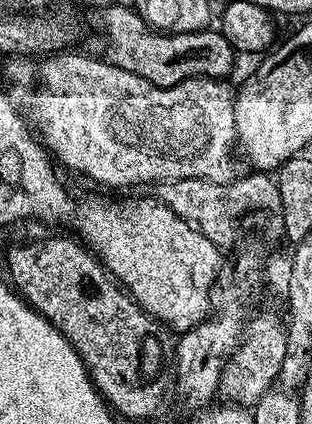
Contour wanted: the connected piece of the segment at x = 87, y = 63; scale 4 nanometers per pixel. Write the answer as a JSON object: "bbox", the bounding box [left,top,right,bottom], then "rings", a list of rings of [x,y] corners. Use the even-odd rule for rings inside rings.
{"bbox":[32,53,237,186],"rings":[[[53,53],[39,63],[36,107],[32,114],[40,125],[38,134],[47,149],[70,169],[104,186],[140,186],[143,182],[159,184],[176,178],[230,182],[237,177],[236,162],[232,159],[232,150],[234,154],[237,145],[236,99],[233,87],[228,87],[227,81],[187,78],[173,86],[155,86],[99,57],[68,53]]]}

